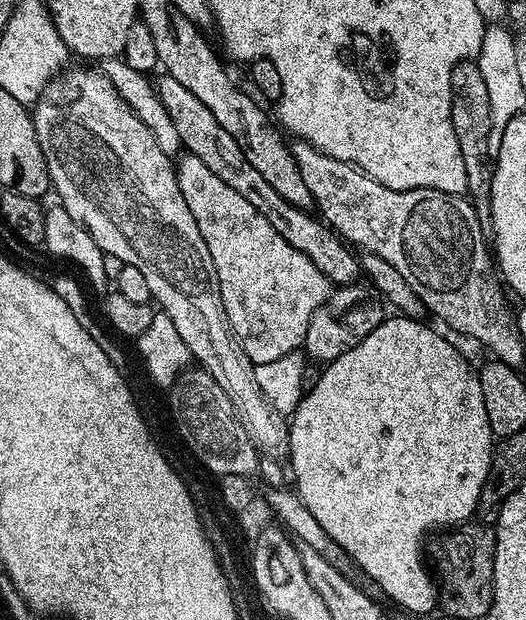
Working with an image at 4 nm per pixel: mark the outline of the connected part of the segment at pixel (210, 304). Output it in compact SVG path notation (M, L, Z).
M69 67L67 70L61 71L55 79L48 82L44 92L37 98L34 107L31 109L34 134L38 134L38 146L42 146L42 158L46 158L50 188L53 193L56 191L55 199L67 210L70 218L74 218L74 222L78 222L88 231L90 238L94 238L96 245L111 259L113 256L116 262L120 264L138 266L138 270L142 270L142 274L146 278L146 286L150 286L152 300L158 305L159 311L165 312L170 318L170 322L174 322L174 330L178 330L178 338L182 338L182 342L186 342L189 357L199 367L206 369L210 378L214 378L214 382L218 382L218 386L222 386L222 390L226 390L226 398L230 398L230 402L234 406L246 434L251 438L253 446L263 455L265 452L266 455L283 461L288 455L289 421L281 412L274 410L274 406L270 406L270 402L266 402L262 390L258 390L258 381L254 378L256 365L248 357L246 350L242 350L242 346L236 340L236 335L232 333L232 327L226 318L226 310L222 306L222 294L218 286L218 274L214 270L214 258L210 258L210 250L206 250L206 242L202 242L202 230L198 230L198 222L194 218L190 206L186 206L186 198L182 198L182 190L178 190L178 180L173 161L162 150L162 146L158 146L154 134L150 134L150 130L146 130L146 125L130 110L130 106L126 106L126 102L118 94L118 90L114 90L110 78L106 78L103 71L96 69L95 72L92 69L95 67L84 67L88 68Z

